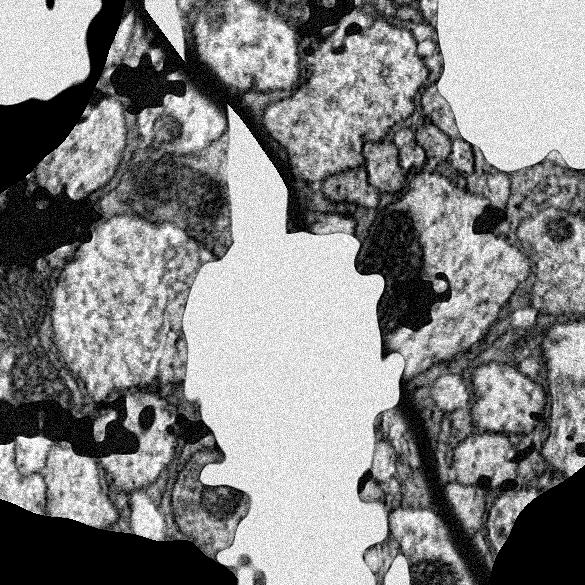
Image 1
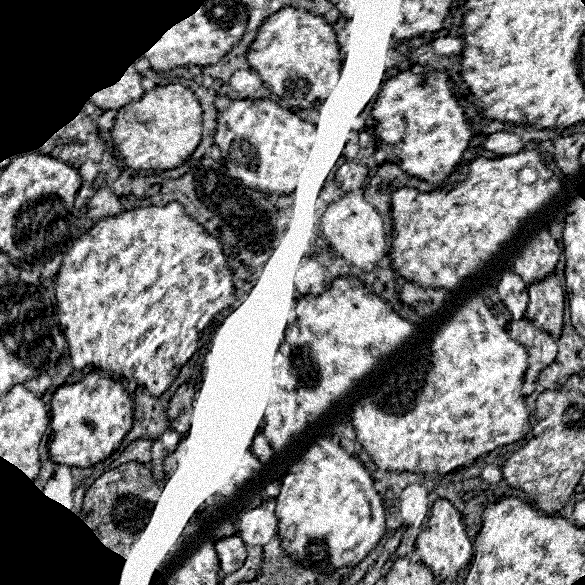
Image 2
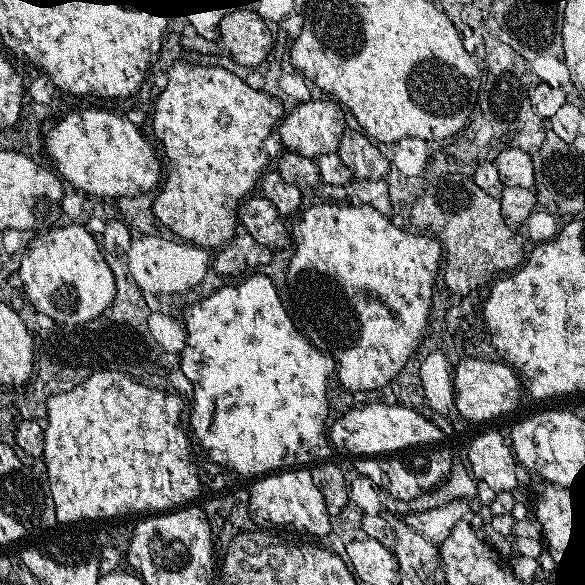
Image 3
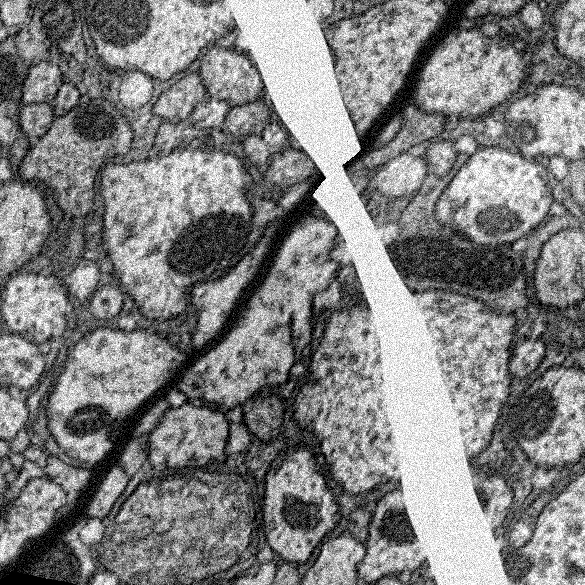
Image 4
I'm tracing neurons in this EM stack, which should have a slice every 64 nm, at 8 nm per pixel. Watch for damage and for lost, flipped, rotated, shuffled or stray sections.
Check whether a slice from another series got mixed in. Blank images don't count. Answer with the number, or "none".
none

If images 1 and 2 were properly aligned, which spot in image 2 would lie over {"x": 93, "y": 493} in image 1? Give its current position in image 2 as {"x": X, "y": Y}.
{"x": 28, "y": 447}

